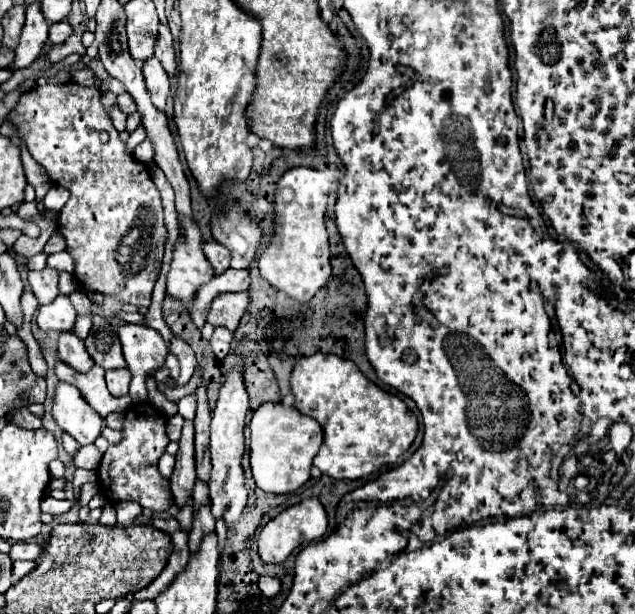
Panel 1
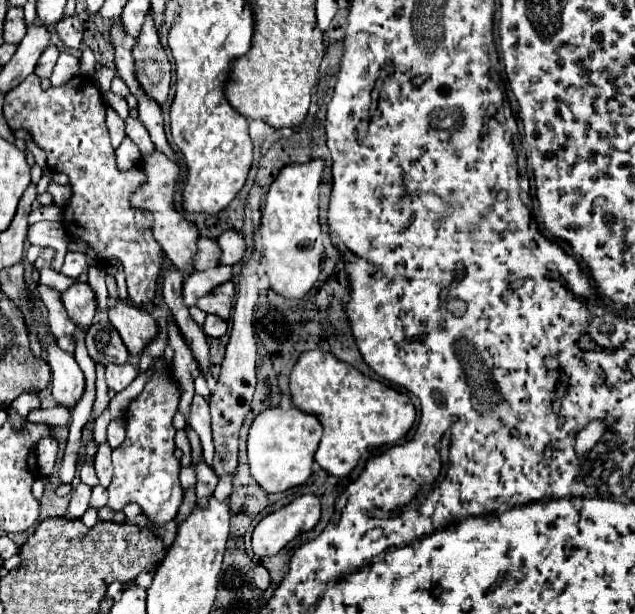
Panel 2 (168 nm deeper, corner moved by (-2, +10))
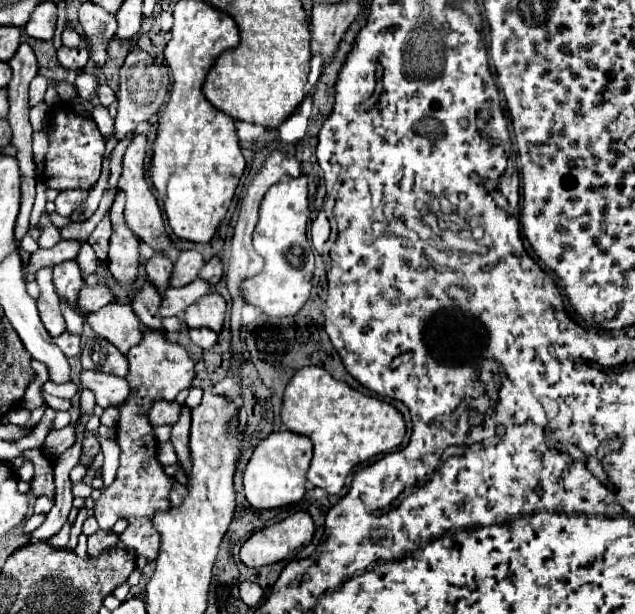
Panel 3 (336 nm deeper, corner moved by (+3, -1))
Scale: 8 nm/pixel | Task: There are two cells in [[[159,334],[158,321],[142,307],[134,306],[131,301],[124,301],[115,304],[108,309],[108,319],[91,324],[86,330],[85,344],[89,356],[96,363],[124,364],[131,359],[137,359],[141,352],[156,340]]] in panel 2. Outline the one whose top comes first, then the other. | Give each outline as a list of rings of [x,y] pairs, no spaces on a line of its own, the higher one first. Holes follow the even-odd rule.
[[[129,300],[118,301],[108,309],[108,320],[119,332],[132,359],[137,359],[159,334],[158,321],[154,320],[149,311],[134,306]]]
[[[108,319],[91,324],[86,330],[84,341],[89,356],[96,363],[124,364],[132,359],[119,332],[116,332]]]

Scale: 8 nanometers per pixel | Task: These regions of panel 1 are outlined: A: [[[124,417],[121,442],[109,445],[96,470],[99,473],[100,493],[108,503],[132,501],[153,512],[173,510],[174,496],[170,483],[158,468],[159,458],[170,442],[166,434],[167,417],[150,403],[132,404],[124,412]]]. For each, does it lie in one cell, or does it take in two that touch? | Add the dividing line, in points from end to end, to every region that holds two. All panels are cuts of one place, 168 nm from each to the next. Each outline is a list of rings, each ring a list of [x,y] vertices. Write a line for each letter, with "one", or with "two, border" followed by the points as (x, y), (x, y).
A: one

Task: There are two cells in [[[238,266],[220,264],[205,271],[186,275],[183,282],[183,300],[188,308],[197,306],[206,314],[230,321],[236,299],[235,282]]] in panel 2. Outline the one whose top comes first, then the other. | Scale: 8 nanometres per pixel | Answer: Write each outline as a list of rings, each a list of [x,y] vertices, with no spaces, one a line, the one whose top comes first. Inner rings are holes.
[[[220,264],[215,268],[211,268],[205,271],[194,271],[189,275],[186,275],[183,282],[183,300],[184,304],[188,306],[188,308],[192,308],[192,306],[196,306],[198,300],[203,298],[211,292],[211,290],[217,288],[220,284],[225,282],[235,281],[236,273],[238,266],[236,265],[224,265]]]
[[[235,281],[220,284],[209,294],[200,298],[196,306],[208,315],[219,316],[229,322],[232,317],[232,309],[234,309],[236,287]]]

